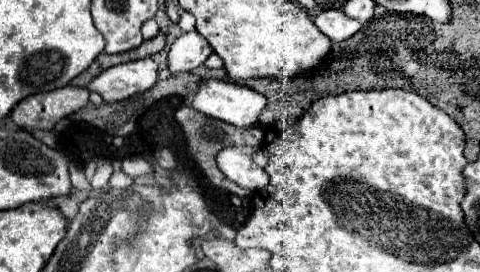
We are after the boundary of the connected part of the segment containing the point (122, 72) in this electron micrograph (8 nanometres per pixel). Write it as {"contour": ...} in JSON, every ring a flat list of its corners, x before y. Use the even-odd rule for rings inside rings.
{"contour":[[142,58,112,66,98,74,90,84,90,92,100,92,104,102,126,100,138,92,146,92,158,80,158,66,152,58]]}

